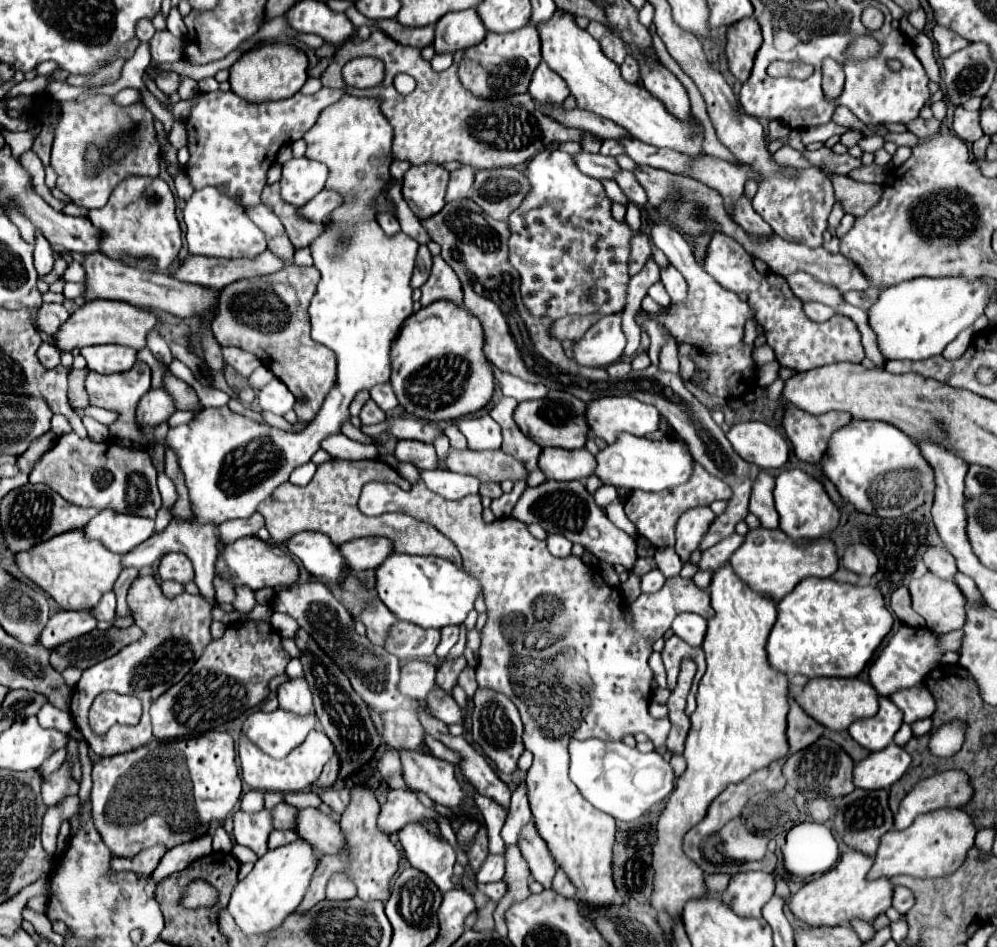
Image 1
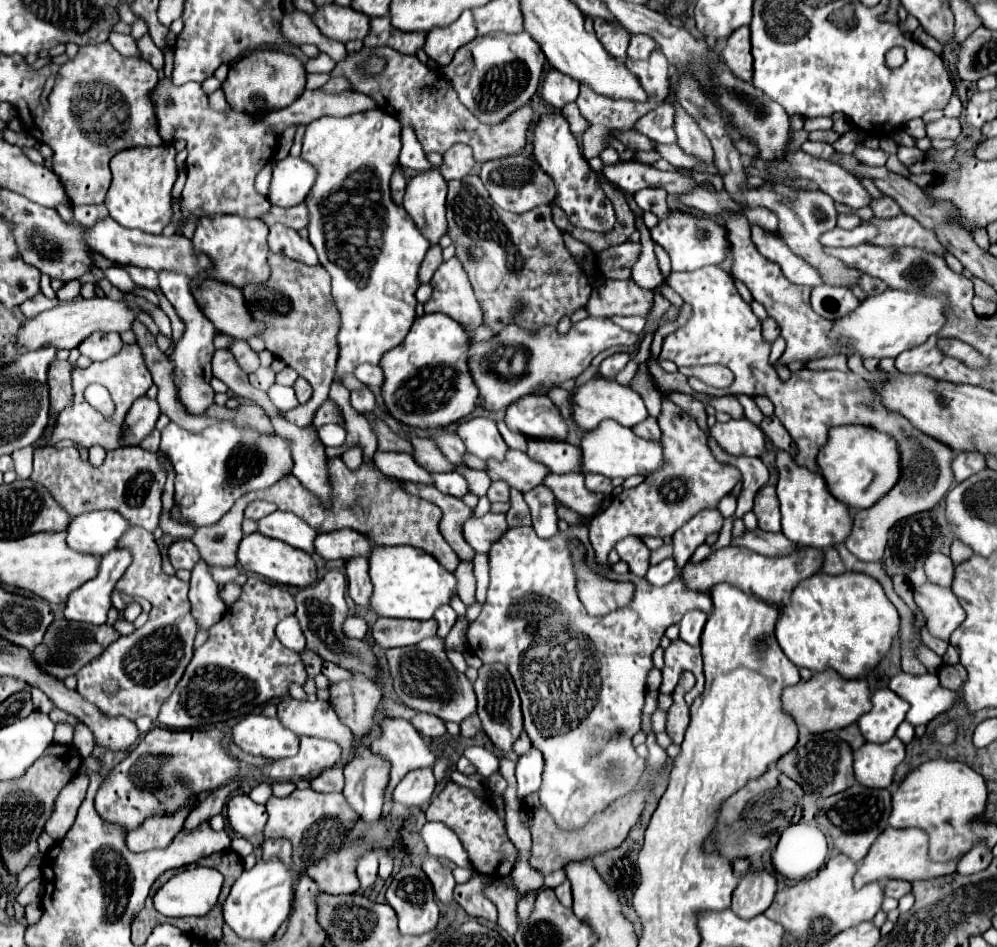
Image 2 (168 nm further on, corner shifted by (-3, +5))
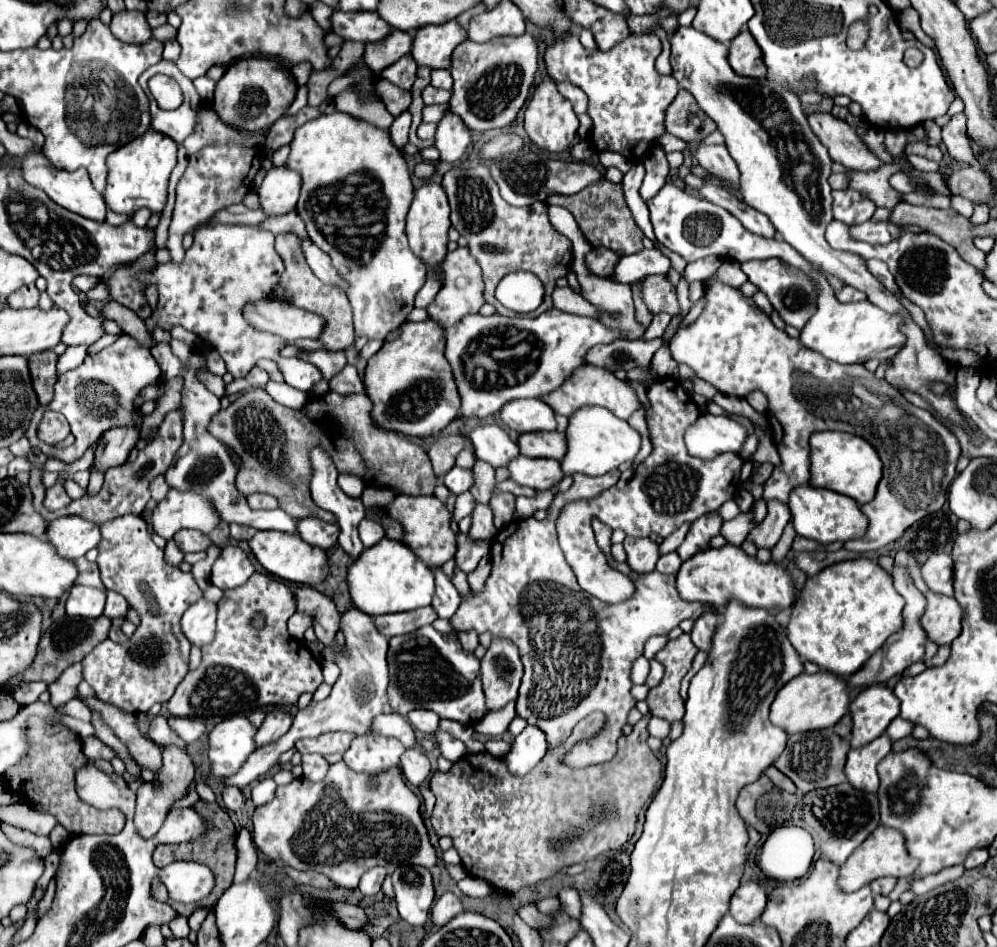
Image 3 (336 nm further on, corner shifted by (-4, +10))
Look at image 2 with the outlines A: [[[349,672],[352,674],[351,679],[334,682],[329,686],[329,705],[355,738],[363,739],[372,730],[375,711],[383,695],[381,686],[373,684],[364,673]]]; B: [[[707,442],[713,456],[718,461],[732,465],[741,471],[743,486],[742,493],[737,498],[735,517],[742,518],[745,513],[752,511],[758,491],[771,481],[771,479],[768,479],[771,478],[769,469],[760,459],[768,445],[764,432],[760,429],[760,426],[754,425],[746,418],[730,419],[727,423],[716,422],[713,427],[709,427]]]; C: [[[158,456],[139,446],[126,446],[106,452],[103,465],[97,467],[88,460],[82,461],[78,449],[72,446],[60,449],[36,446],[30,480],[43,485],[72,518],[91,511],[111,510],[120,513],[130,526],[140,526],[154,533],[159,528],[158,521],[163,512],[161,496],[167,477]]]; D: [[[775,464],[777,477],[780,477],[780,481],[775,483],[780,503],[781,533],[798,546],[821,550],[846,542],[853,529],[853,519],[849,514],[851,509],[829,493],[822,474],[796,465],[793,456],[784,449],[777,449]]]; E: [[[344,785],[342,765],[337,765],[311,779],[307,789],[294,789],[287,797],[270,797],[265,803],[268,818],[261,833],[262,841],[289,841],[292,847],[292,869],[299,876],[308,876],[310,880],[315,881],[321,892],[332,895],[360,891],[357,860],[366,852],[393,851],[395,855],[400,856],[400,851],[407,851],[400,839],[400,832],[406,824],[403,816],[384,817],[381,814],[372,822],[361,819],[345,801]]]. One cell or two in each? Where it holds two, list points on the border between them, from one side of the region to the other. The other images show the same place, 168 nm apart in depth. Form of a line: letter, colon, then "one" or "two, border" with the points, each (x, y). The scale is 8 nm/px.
A: one
B: two, border (708, 437), (729, 454), (756, 456), (759, 458)
C: one
D: one
E: two, border (309, 787), (320, 792), (342, 792)

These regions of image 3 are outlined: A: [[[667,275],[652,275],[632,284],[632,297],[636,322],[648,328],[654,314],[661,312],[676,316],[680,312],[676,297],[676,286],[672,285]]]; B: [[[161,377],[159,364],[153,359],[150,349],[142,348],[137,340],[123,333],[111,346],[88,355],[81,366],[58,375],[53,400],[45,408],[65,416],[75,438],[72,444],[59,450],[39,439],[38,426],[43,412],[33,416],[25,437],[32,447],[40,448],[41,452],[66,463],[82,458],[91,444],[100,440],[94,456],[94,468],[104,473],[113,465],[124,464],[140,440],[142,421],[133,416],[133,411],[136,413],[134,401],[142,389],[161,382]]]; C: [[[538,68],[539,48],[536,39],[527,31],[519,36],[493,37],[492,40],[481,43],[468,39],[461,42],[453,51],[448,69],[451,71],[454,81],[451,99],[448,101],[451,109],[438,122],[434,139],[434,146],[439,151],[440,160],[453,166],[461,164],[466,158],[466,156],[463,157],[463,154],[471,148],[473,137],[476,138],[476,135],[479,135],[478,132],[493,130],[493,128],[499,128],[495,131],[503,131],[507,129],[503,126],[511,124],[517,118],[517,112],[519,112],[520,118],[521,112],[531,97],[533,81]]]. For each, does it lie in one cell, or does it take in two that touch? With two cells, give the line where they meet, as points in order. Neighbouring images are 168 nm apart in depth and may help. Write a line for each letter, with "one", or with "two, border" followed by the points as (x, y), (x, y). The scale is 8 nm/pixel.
A: two, border (639, 283), (639, 295), (642, 302), (653, 314)
B: two, border (137, 418), (134, 422), (107, 429), (99, 439)
C: two, border (449, 111), (452, 111), (475, 135)

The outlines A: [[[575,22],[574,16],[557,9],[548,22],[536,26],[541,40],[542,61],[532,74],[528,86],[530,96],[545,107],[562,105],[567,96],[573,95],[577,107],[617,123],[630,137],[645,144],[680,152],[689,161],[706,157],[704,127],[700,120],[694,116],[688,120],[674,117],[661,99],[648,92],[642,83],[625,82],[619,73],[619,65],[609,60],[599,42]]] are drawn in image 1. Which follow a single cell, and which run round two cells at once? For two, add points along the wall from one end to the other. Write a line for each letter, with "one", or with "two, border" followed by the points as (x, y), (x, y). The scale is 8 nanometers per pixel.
A: two, border (542, 61), (564, 81), (570, 94)

